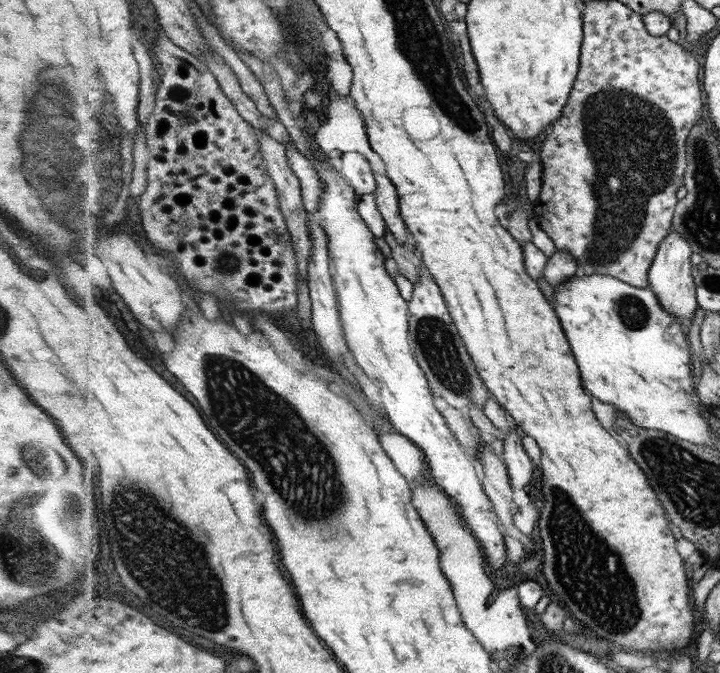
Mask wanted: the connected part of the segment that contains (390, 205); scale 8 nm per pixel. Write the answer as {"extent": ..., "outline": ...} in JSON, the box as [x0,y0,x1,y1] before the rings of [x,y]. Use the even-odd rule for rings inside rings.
{"extent":[375,174,407,244],"outline":[[[375,174],[378,188],[375,190],[375,201],[378,212],[383,216],[387,228],[399,240],[399,243],[407,244],[404,219],[400,214],[399,196],[392,181],[386,176]]]}

